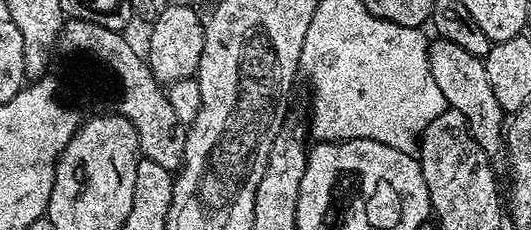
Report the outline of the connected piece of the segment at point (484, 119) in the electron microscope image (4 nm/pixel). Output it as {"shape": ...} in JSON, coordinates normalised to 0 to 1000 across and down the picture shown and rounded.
{"shape":[[[819,165],[810,187],[806,230],[810,326],[821,335],[821,374],[836,404],[842,465],[859,474],[859,491],[874,491],[881,526],[881,561],[889,596],[896,596],[896,630],[911,648],[911,665],[932,717],[951,713],[957,691],[953,648],[953,574],[949,565],[949,487],[942,439],[934,439],[934,404],[927,404],[927,365],[919,352],[919,300],[902,243],[881,230],[881,213],[866,213],[866,196],[851,196],[851,178]]]}

